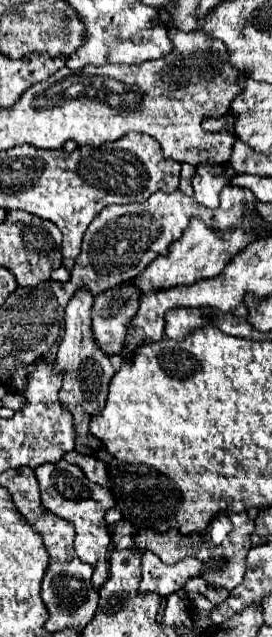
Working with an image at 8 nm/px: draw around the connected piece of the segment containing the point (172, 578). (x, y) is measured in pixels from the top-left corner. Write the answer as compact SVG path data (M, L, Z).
M152 552L142 556L142 582L140 592L158 592L160 596L170 596L184 588L190 578L202 576L202 562L196 558L184 558L174 566L162 564Z

